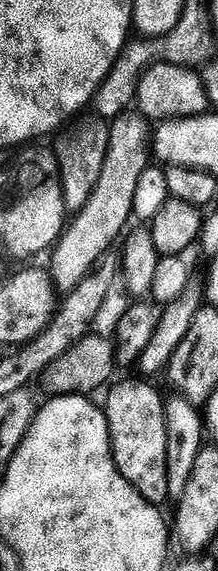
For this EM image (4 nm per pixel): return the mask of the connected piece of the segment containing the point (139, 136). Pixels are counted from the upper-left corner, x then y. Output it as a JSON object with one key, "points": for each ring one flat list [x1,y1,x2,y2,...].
{"points":[[139,112,119,114,118,117,111,119,108,135,110,136,110,144,108,145,106,164,102,164,102,176,98,176,98,184,92,189,92,195,88,197,86,204,65,225,60,241,56,243,50,254,52,257,52,266,50,265,52,281,61,295,69,294,74,288,78,288,78,284,82,284,82,280,96,269,100,259,111,251,108,249,111,248,112,241,119,236,124,225,128,222,128,217,132,214,132,205,136,202,140,181,143,180,144,173,148,170,148,158,150,162,149,119]]}

